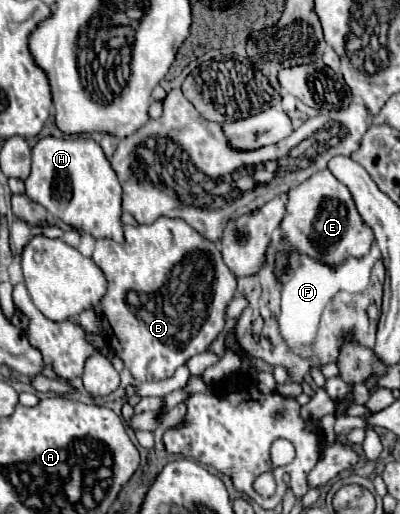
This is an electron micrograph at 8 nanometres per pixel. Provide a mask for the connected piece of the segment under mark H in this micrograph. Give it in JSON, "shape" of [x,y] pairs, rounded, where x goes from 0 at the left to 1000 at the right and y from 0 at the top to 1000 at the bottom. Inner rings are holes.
{"shape":[[[110,267],[80,290],[80,333],[65,348],[65,379],[100,395],[130,422],[205,446],[235,465],[310,469],[305,457],[305,364],[250,282],[215,267]]]}

